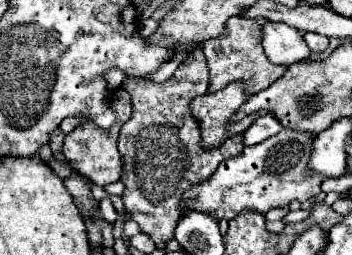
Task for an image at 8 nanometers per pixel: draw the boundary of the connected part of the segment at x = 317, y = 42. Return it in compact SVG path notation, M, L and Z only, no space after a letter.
M304 33L304 41L306 41L306 45L308 45L314 53L324 51L324 49L328 47L328 37L322 37L322 35L318 35L318 33Z

